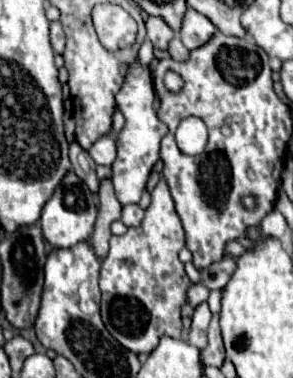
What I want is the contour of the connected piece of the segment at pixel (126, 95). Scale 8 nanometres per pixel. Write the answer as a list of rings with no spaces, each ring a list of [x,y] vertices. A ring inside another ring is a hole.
[[[139,63],[131,65],[127,79],[121,91],[117,93],[117,107],[121,109],[125,117],[125,125],[115,137],[117,157],[111,165],[113,169],[111,181],[115,185],[115,193],[119,193],[119,201],[123,203],[139,203],[145,183],[149,179],[149,173],[153,165],[159,161],[159,143],[167,133],[167,125],[159,121],[153,103],[155,103],[155,89],[153,89],[153,79],[151,79],[149,69],[141,67]],[[129,193],[135,193],[135,197]]]

